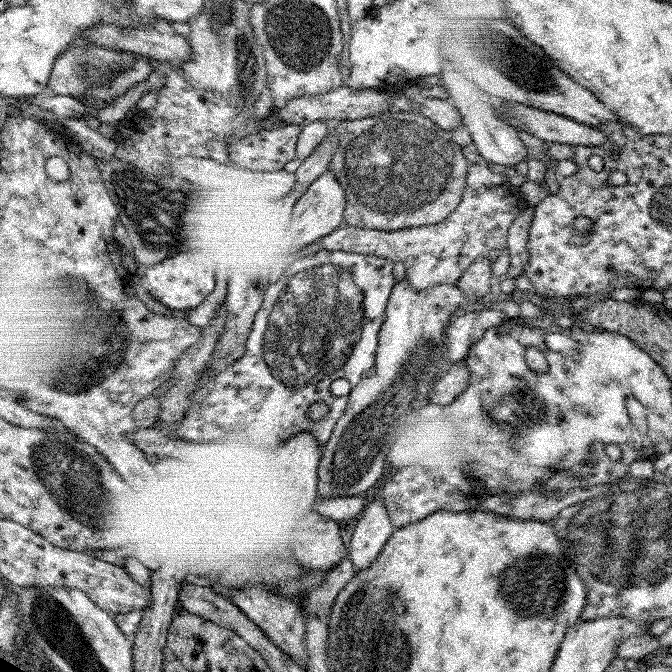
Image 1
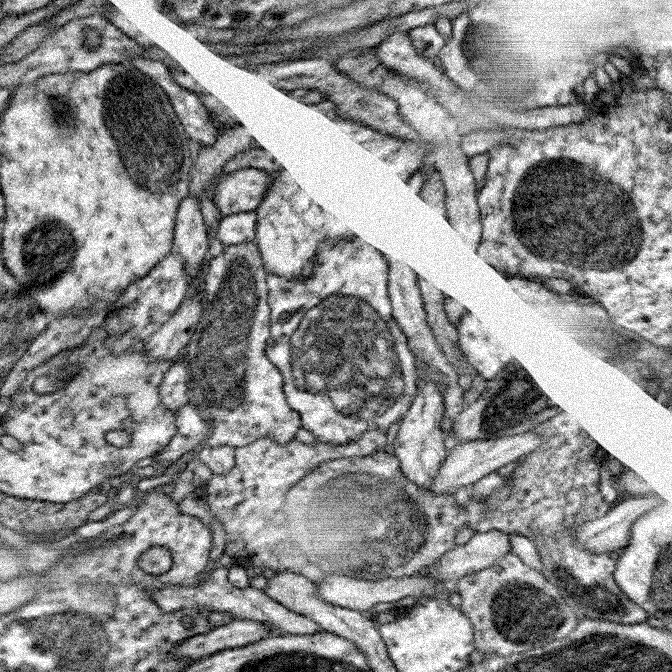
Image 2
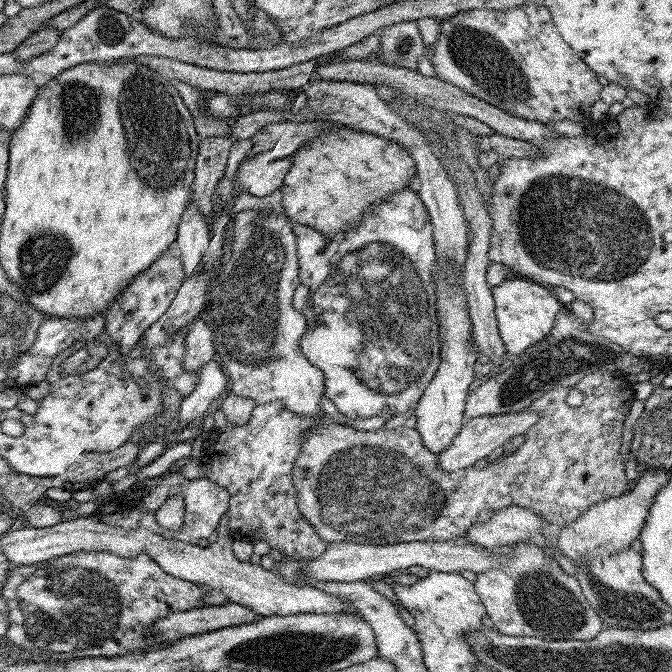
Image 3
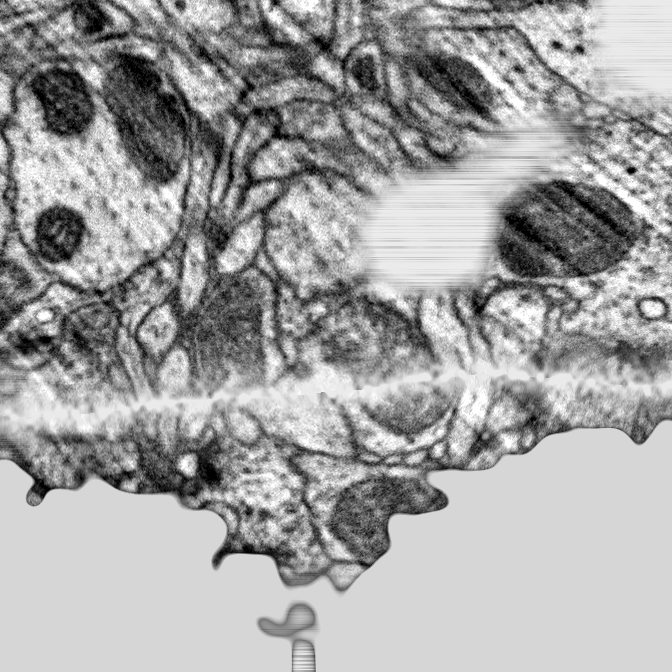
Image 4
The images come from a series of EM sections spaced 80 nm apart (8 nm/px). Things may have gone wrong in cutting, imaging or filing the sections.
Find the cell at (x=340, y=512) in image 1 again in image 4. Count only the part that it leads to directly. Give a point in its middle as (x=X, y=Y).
(x=259, y=195)

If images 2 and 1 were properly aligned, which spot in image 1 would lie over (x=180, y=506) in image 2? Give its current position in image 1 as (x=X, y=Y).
(x=531, y=262)

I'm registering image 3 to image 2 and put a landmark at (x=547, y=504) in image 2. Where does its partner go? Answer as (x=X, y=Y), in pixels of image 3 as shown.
(x=564, y=477)

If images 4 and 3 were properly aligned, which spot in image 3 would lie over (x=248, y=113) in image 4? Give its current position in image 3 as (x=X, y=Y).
(x=255, y=130)

